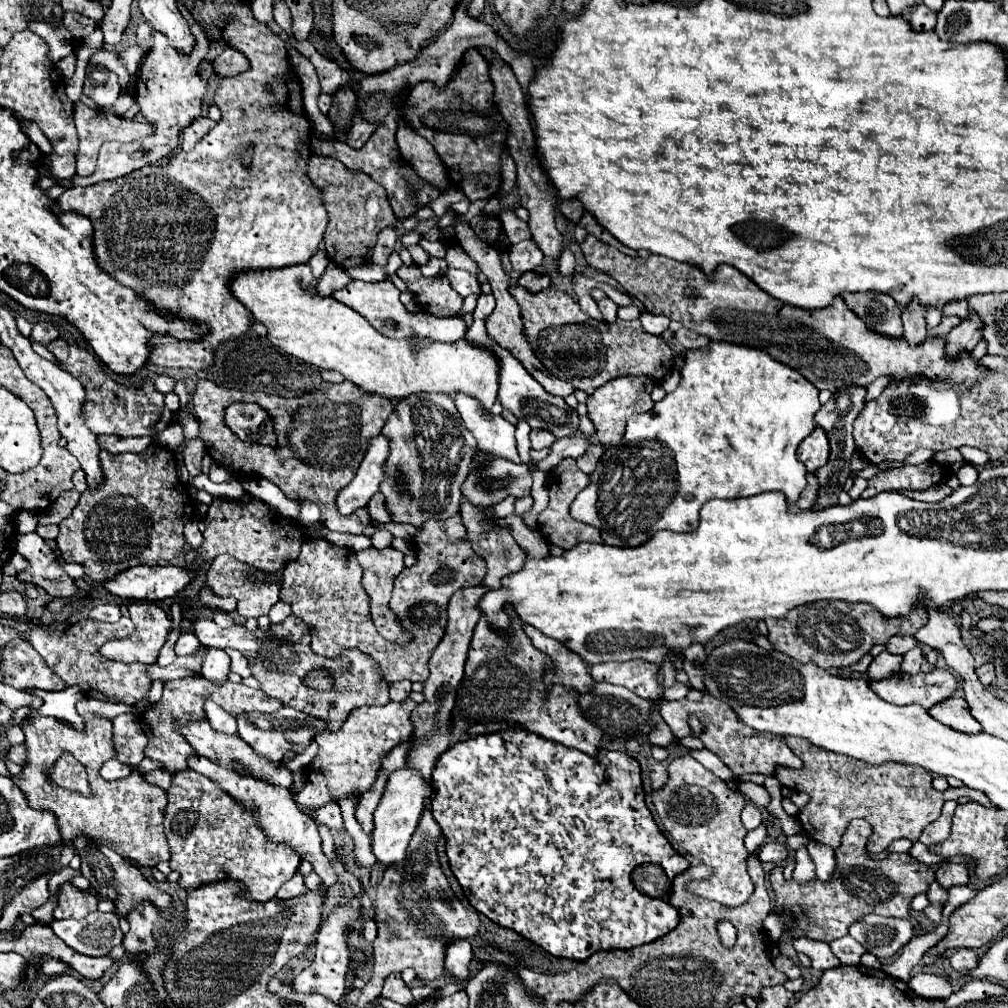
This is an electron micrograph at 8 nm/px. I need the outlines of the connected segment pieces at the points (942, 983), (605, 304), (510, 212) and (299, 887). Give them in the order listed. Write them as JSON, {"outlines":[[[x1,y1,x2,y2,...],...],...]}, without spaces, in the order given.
{"outlines":[[[927,973,913,976,908,986,914,993,927,999,947,999,954,992,948,979]],[[608,297,606,299,600,299,596,305,598,305,604,321,608,321,608,323,616,321,616,309,618,309,618,305,612,299,608,299]],[[506,209,500,213,500,219,502,219,502,225,504,225,504,233,508,233,508,239,512,243,516,241,524,241,530,237,530,229,528,229,528,223,518,219,514,209]],[[296,871,292,875,290,881,286,881,284,885,278,889,278,899,292,899,292,897,297,897,306,893,306,887,304,887,304,881,302,881,302,873]]]}

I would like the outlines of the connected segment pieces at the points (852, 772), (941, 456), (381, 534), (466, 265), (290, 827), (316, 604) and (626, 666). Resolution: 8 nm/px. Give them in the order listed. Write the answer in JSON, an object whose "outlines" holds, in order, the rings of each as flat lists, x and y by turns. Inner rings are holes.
{"outlines":[[[802,737,784,739,792,753,804,761,804,765,796,771,776,765,776,779,792,791,804,791,810,795,810,803,800,809,798,821,812,841,834,849,840,847,842,833,852,819,866,819,874,827,874,837,868,841,868,851,880,853,900,837,918,841,922,829,938,819,940,809,948,799,972,797,986,807,992,805,986,795,968,787,948,787,946,791,936,791,932,787,930,773,916,765,868,765,864,761,840,757,838,753,828,753,826,749,816,749,816,745,808,745]],[[956,449,940,451,940,453,934,457,934,461,936,461,936,463,944,463,944,461,950,461,950,463,954,463,954,461,958,461,958,463,966,463,966,461,964,461,964,457,962,457]],[[380,527,380,529,372,535,372,545,376,545,376,547,390,547,390,541,392,541,392,535,390,535,384,527]],[[450,245,450,249,446,249,446,263,448,263,448,267,456,267,456,269,464,269,464,271,468,271,468,273,474,273,474,277,478,277,478,273,480,273,480,269,478,269,478,265,464,253,464,249,454,249,452,245]],[[192,755,188,759,188,767,214,779,222,789,226,789,232,797,236,797,238,801,244,803,244,807,248,809,258,809,258,817,260,817,260,823,264,827,264,831,268,833,268,837,272,837,274,841,280,841,280,843,288,843,296,853,300,853,302,859,306,859,313,865,313,870,318,873,324,887,332,887,336,885,336,871,334,867,330,866,328,857,322,853,322,841,320,835,318,835,318,829,316,829,316,823,304,815,296,803,292,801,292,795,288,793,286,787,280,787,280,785,272,785,268,781,262,781,262,779,256,779,256,777,240,777,238,773,214,763,214,761,208,761,208,757,200,757,200,755]],[[460,515,446,521,426,521,412,537,412,547,416,551,416,563,396,577,390,601,392,613,396,613,402,629,412,633,412,641,408,645,396,645,386,641,372,623,370,597,362,589,359,573,362,567,356,553,346,547,336,547,326,539,304,541,298,559,288,565,280,577,280,601,288,603,292,615,310,627,310,647,316,655,336,659,346,649,358,649,378,663,378,671,388,683,428,679,428,659,444,635,446,605,452,593,460,587,482,585,486,565,484,559,472,551]],[[642,659,634,661,610,661,590,667,590,677,594,681,606,681,612,685,622,685,634,691,640,697,646,699,658,699,660,697,660,683,658,683,658,665,648,663]]]}

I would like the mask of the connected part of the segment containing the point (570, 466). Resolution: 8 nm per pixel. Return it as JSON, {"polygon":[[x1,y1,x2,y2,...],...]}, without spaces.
{"polygon":[[564,459,556,465,556,469,550,471,548,475,548,491,550,491,550,503,548,507,538,515,538,529,540,529,540,535,548,541,548,543,554,543,558,547,564,547,564,549,570,549,574,547,576,543,582,543,582,541,592,541,592,543,600,543,600,533,596,527,590,527,590,525,584,525,576,519,570,517,570,503,576,499,576,493,580,493,586,485,590,483,590,475,582,473,578,467,576,467,576,461,574,459]]}

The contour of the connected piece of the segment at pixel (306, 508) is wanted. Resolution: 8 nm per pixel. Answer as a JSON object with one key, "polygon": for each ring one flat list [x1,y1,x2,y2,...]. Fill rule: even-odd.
{"polygon":[[302,499,302,501,298,501,298,503,300,503,300,507,302,507,302,519,304,519,304,521,320,521,320,511,318,511,316,503,312,503,312,501,308,501,308,499]]}

